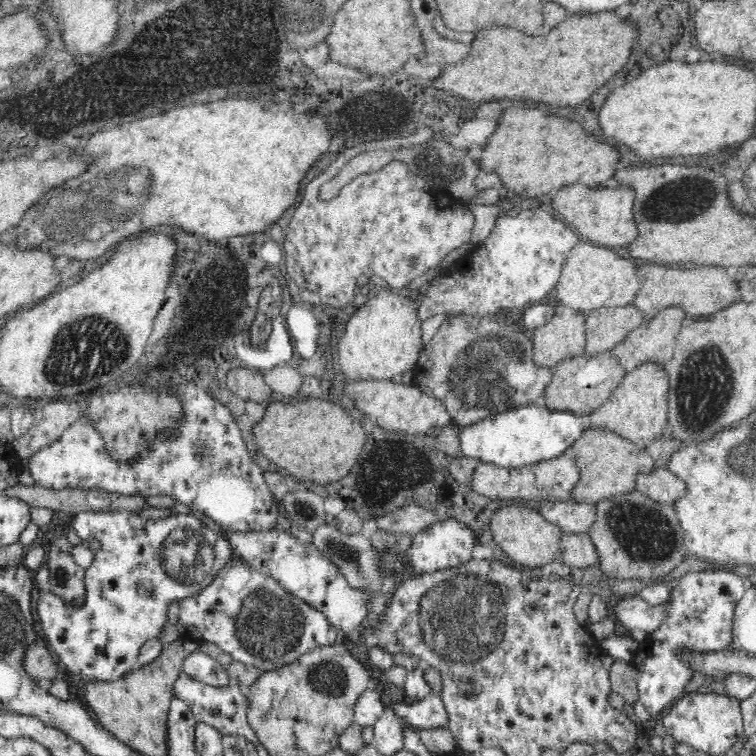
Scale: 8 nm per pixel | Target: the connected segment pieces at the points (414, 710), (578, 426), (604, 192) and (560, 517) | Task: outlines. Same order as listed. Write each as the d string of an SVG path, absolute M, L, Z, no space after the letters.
M432 689L426 698L413 702L403 701L392 705L403 722L418 732L421 727L448 727L450 716L439 689Z
M541 401L514 407L497 415L486 415L473 423L461 425L458 438L462 455L479 458L499 467L517 467L570 451L586 425L586 418L570 411L551 409Z
M576 182L554 192L553 198L554 208L583 239L611 248L630 245L638 238L640 229L634 217L634 204L636 204L636 189L626 185L595 188Z
M572 497L566 500L542 500L539 511L549 522L560 526L563 533L586 532L597 520L595 503L578 502Z

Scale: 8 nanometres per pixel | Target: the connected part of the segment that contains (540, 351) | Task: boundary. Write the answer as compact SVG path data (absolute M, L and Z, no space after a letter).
M558 304L549 320L534 330L534 361L555 367L562 359L584 353L588 312Z

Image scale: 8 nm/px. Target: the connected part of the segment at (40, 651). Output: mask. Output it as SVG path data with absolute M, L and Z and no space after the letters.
M36 640L29 642L24 646L22 652L23 670L29 676L34 677L39 684L45 684L44 680L55 676L56 666L52 657L44 646L40 646Z

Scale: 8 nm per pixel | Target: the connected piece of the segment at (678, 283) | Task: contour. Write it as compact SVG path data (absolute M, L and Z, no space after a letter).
M643 262L637 274L641 279L641 289L636 293L632 302L644 310L647 319L651 319L658 311L670 305L683 305L690 317L698 318L726 306L730 298L738 298L739 286L722 267L698 266L694 270L670 266L664 262Z

